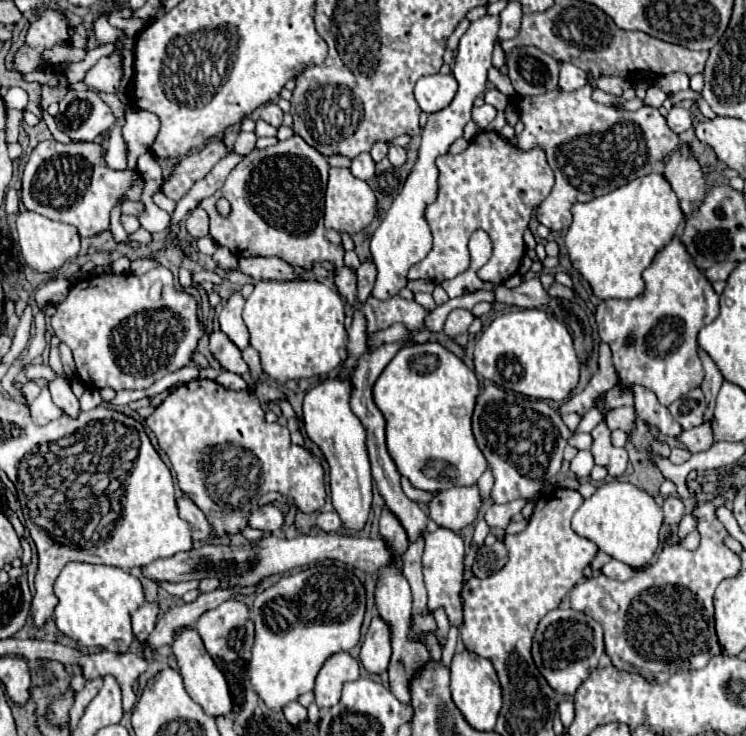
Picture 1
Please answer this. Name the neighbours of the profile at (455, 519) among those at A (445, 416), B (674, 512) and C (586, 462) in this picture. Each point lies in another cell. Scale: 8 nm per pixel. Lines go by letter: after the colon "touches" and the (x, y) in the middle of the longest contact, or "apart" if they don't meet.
A: touches (453, 486)
B: apart
C: apart

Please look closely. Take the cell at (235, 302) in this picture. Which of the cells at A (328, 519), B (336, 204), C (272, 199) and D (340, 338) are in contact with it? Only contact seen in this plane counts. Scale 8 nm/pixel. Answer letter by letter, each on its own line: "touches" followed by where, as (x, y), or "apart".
A: apart
B: apart
C: apart
D: touches (245, 324)

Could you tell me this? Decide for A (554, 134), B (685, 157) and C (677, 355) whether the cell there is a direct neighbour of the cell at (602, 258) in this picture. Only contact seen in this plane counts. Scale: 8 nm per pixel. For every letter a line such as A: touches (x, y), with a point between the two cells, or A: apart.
A: touches (625, 184)
B: touches (673, 191)
C: touches (642, 275)

